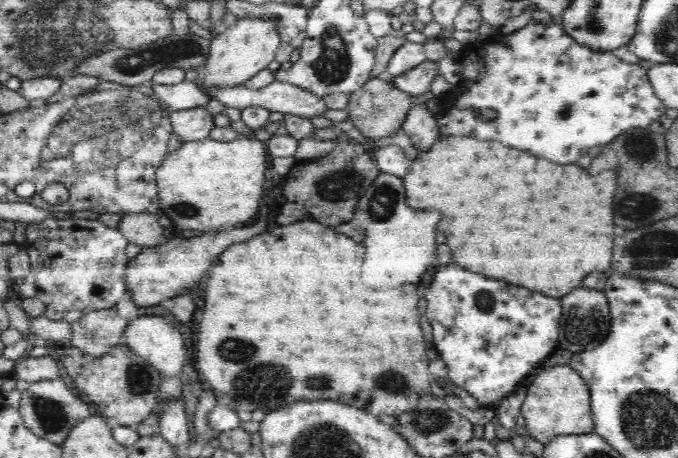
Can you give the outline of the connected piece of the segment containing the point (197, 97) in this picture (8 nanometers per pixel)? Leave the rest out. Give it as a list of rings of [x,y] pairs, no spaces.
[[[180,80],[176,84],[151,84],[156,98],[169,110],[205,106],[209,99],[196,82]]]

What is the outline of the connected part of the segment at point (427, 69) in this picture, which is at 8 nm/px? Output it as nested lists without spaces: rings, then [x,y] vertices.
[[[426,60],[412,70],[393,77],[394,85],[410,95],[420,95],[424,99],[429,98],[430,84],[438,75],[438,70],[436,61]]]

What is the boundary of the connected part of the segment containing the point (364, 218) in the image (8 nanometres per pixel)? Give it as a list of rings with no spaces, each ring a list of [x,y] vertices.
[[[380,172],[374,184],[358,199],[354,211],[353,218],[366,230],[366,264],[362,266],[362,274],[366,274],[366,282],[374,288],[398,288],[402,282],[416,282],[436,262],[434,236],[442,214],[438,210],[414,212],[406,206],[404,188],[403,177]]]

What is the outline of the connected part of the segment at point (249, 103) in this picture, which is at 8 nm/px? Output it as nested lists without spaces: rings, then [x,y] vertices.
[[[276,79],[259,89],[251,89],[243,84],[238,87],[218,88],[214,95],[216,95],[216,102],[221,102],[228,108],[266,108],[271,112],[282,112],[284,115],[293,114],[304,119],[310,119],[312,116],[320,117],[328,109],[322,97],[296,85]]]

